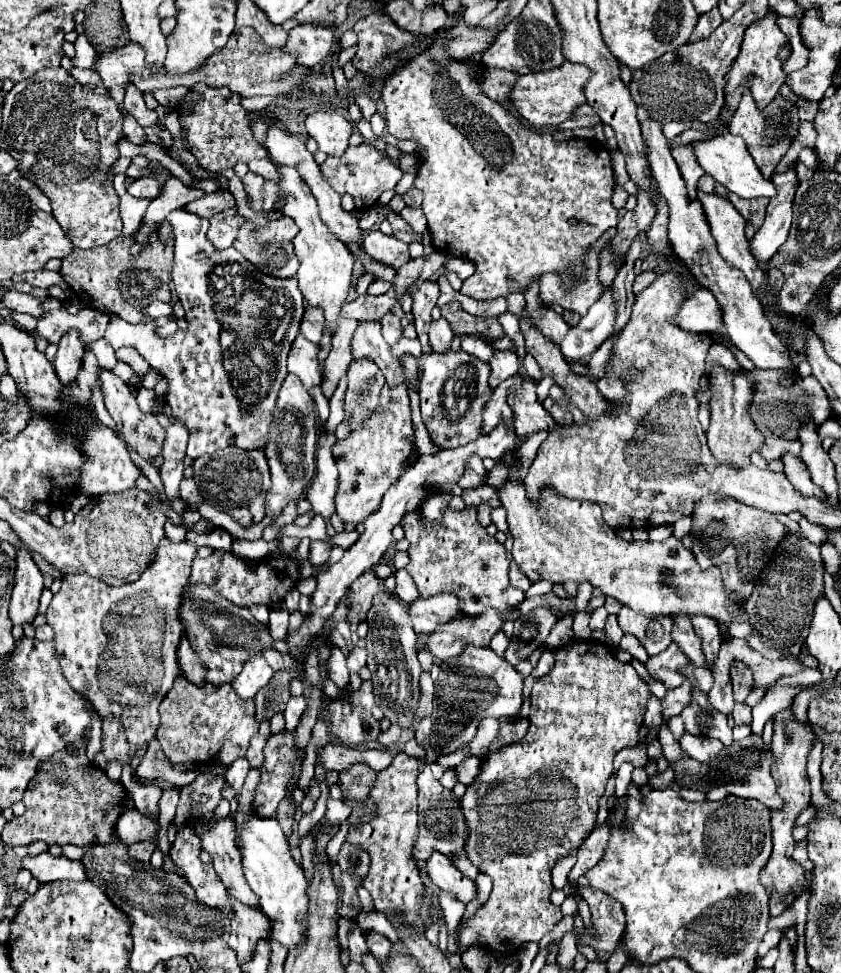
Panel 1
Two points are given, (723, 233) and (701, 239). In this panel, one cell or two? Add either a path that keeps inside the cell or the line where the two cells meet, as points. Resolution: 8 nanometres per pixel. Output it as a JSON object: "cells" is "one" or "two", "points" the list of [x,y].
{"cells":"two","points":[[698,199],[703,205],[703,210],[705,211],[711,234],[717,243],[719,254],[731,266],[738,268],[749,282]]}

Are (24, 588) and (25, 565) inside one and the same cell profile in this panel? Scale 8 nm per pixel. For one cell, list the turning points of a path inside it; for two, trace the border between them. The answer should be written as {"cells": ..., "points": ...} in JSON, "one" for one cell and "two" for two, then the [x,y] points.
{"cells":"one","points":[[26,577]]}

